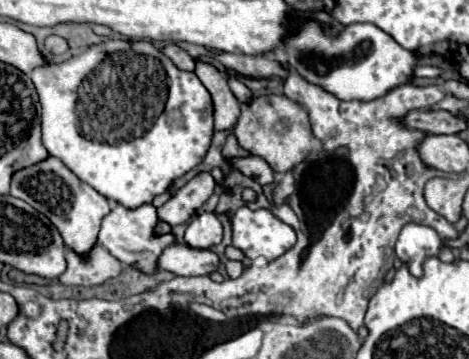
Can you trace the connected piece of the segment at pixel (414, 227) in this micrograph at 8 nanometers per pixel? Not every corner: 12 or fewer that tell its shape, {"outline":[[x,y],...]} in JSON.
{"outline":[[407,224],[397,258],[417,278],[423,260],[439,256],[443,240],[425,224]]}

